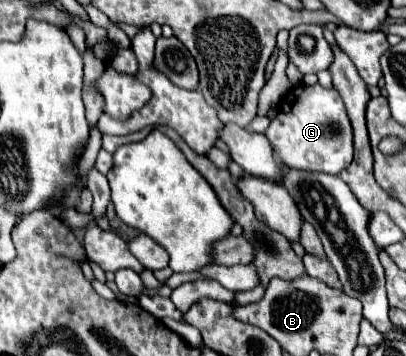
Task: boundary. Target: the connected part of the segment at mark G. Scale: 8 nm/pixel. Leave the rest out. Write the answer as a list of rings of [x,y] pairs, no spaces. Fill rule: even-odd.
[[[301,84],[289,90],[279,106],[279,114],[267,128],[267,140],[281,160],[299,170],[339,174],[353,160],[353,130],[341,96],[335,88],[325,90],[319,84]]]

